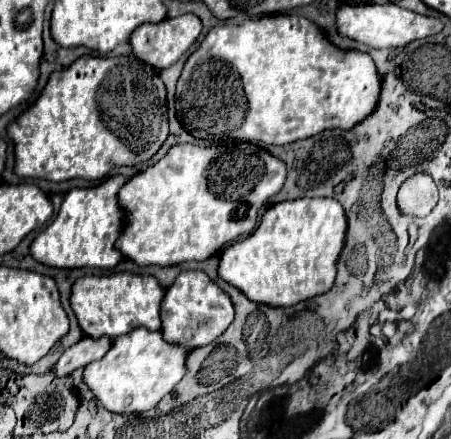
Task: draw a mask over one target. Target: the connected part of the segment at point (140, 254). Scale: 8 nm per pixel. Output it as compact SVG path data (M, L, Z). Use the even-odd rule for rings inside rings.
M250 142L232 146L202 148L194 144L176 144L154 166L130 178L118 192L120 208L126 212L116 248L140 266L174 266L188 260L206 260L218 254L224 244L250 234L258 222L260 206L280 192L286 182L286 164Z

